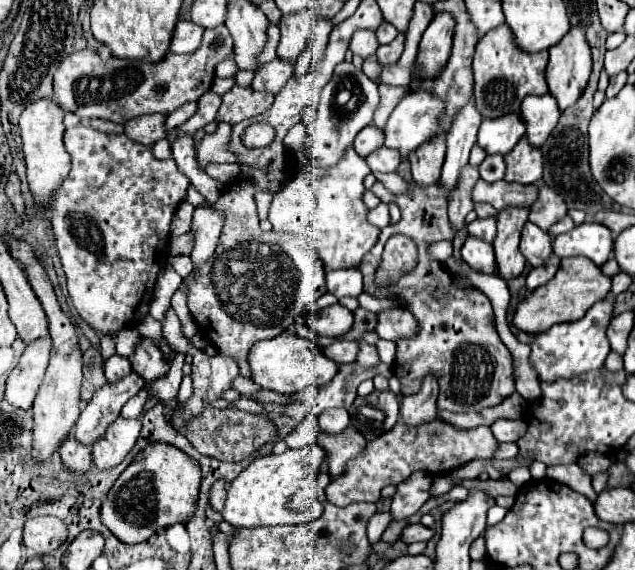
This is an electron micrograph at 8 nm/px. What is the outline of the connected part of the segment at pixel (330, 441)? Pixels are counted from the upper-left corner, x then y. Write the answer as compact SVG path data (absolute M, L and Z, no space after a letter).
M351 425L335 435L319 431L317 443L327 451L327 465L331 477L341 475L345 471L345 463L353 457L359 457L365 449L365 437L361 437L357 429L351 429Z

